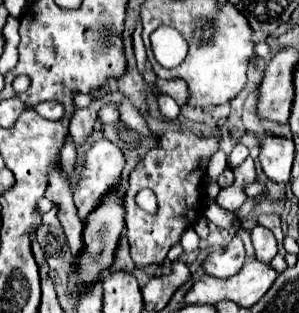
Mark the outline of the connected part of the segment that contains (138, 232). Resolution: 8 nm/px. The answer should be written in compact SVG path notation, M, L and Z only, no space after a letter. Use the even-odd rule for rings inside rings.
M164 132L158 136L154 148L138 162L134 172L128 180L128 190L124 196L124 210L126 210L126 228L128 228L128 242L130 254L136 266L146 264L160 264L168 250L176 246L182 238L182 232L198 220L198 216L206 208L206 198L202 192L202 174L208 166L212 154L220 148L220 138L216 136L196 136L192 132ZM140 188L150 188L156 194L158 210L156 214L142 212L134 196Z

